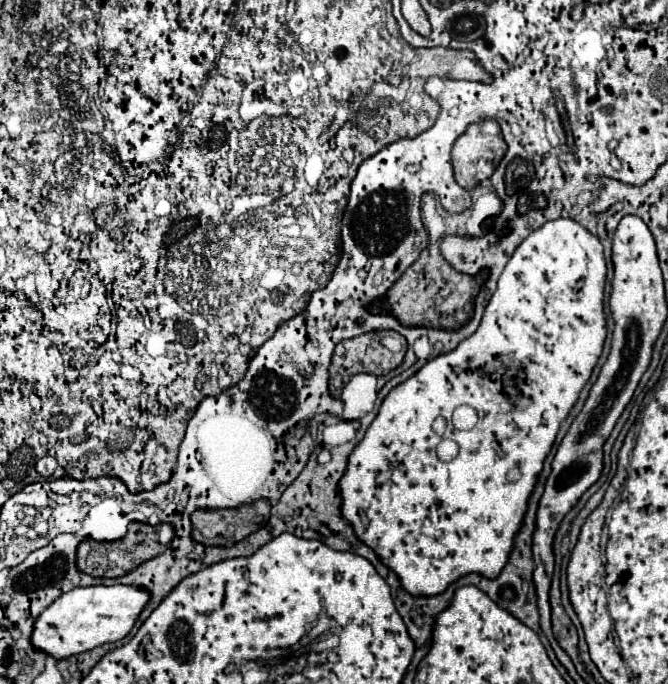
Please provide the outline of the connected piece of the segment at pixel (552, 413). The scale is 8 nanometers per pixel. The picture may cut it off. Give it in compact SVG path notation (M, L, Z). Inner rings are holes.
M573 218L549 220L523 240L507 262L477 332L465 338L455 350L429 360L417 374L385 396L365 438L349 454L347 470L337 492L343 498L341 516L353 526L357 538L375 550L381 562L399 576L401 588L409 594L417 598L443 594L451 582L467 574L485 574L485 578L493 578L493 574L509 560L509 546L515 544L517 530L521 530L529 496L533 494L543 462L551 452L561 420L567 418L577 402L579 392L587 384L603 352L607 336L603 290L605 258L599 238L589 234L589 230ZM499 354L511 354L525 364L527 390L523 390L523 394L533 398L529 408L517 410L511 406L501 392L501 382L493 376L485 378L479 372L479 368L489 366ZM529 362L539 366L545 364L545 374L539 374L543 368L537 370L537 366L529 372ZM461 404L473 406L479 414L479 422L471 430L455 432L451 414ZM439 416L447 420L445 436L435 434L431 428L433 420ZM441 438L459 442L459 456L455 460L441 462L437 458L435 446Z

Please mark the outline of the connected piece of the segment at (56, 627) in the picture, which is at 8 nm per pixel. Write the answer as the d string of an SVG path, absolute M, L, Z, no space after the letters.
M123 584L73 588L61 594L49 608L41 612L33 626L31 646L55 660L63 660L73 654L93 650L95 646L101 646L105 642L117 642L131 632L147 600L149 594L145 590Z

